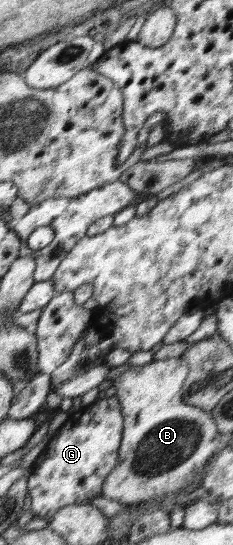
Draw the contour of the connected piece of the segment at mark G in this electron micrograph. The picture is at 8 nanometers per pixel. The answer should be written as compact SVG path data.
M115 395L109 398L101 396L98 402L92 403L91 406L82 407L74 415L70 415L44 447L43 452L35 459L34 465L29 467L31 472L27 481L27 490L30 499L32 499L33 518L44 517L46 521L50 521L65 505L86 504L101 496L104 478L113 471L113 467L118 463L122 434L121 403Z

